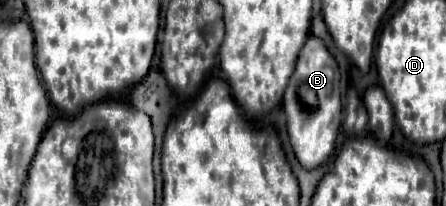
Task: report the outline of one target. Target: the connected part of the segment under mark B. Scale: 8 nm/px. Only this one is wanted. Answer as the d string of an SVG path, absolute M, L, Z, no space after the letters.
M310 36L300 52L296 70L284 92L284 112L290 144L302 168L314 170L328 162L336 152L336 136L342 120L340 72L334 58L316 36Z

